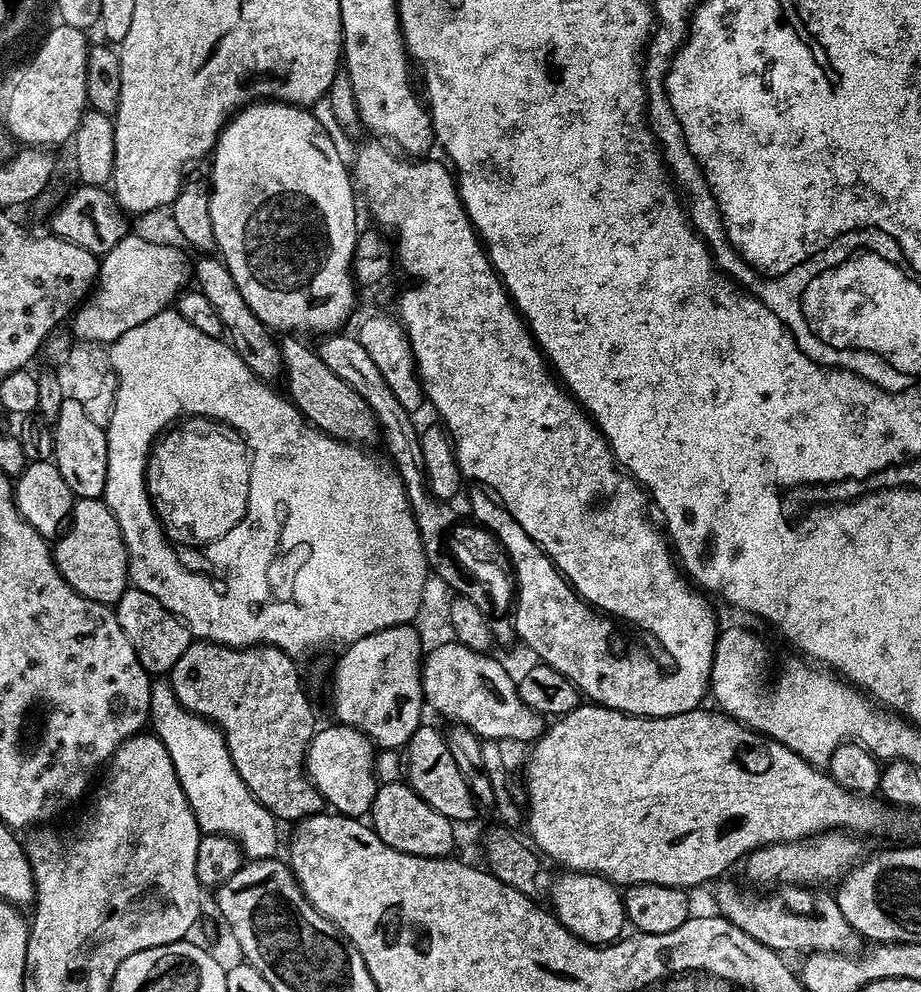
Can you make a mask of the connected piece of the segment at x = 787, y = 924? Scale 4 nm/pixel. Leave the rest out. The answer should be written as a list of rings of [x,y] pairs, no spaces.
[[[720,882],[715,885],[716,888],[716,904],[719,915],[725,916],[734,926],[738,926],[738,930],[742,930],[750,938],[754,938],[758,942],[762,942],[767,948],[781,954],[789,954],[788,952],[800,952],[799,954],[807,954],[809,952],[848,952],[858,943],[858,937],[853,932],[850,922],[846,922],[846,918],[842,918],[842,910],[838,906],[835,895],[820,890],[816,897],[808,896],[801,902],[800,908],[804,912],[795,912],[794,909],[788,908],[788,904],[780,896],[768,896],[772,894],[764,894],[759,900],[755,896],[757,893],[743,892],[736,884],[724,884]]]

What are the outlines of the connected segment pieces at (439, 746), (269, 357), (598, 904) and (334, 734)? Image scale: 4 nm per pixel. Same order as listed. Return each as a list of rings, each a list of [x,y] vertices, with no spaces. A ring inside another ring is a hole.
[[[428,722],[421,723],[418,730],[408,739],[406,745],[406,783],[408,787],[424,799],[427,804],[447,820],[459,822],[468,820],[478,812],[476,799],[472,797],[466,778],[458,770],[458,762],[454,762],[452,751],[445,733],[431,728]]]
[[[204,254],[199,258],[201,260],[197,259],[194,264],[195,283],[200,283],[197,284],[199,292],[207,298],[210,306],[214,306],[214,310],[218,310],[218,318],[222,318],[224,323],[223,331],[228,332],[227,339],[238,354],[238,358],[242,358],[242,362],[246,362],[246,366],[250,366],[250,370],[254,370],[254,374],[259,380],[276,382],[279,376],[281,379],[285,367],[277,337],[254,314],[254,310],[250,310],[250,306],[246,306],[246,298],[242,298],[223,259],[212,254]]]
[[[590,872],[563,873],[565,876],[556,876],[550,889],[550,908],[560,923],[566,925],[573,934],[588,944],[603,946],[614,944],[621,939],[626,932],[626,917],[624,915],[624,897],[621,889],[604,876],[593,876]]]
[[[332,722],[329,728],[321,727],[313,734],[304,767],[308,779],[319,790],[329,809],[342,816],[364,818],[372,811],[378,787],[376,753],[373,741],[368,739],[365,732],[339,722]]]

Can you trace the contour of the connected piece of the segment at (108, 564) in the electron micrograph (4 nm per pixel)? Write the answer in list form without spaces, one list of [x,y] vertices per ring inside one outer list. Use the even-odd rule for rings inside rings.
[[[77,499],[70,513],[72,525],[55,541],[52,557],[57,570],[78,594],[99,604],[115,606],[129,587],[128,547],[124,544],[118,518],[103,499]],[[60,540],[60,541],[59,541]]]

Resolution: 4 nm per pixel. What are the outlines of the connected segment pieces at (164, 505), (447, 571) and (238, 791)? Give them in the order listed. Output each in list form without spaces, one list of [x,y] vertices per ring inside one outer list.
[[[198,416],[169,427],[148,453],[146,473],[148,497],[152,499],[152,508],[160,519],[165,536],[176,546],[207,546],[224,539],[232,533],[234,526],[240,524],[240,519],[246,514],[253,471],[249,445],[229,424],[223,424],[220,420],[209,420],[207,416]]]
[[[325,335],[321,339],[324,341],[318,346],[315,345],[314,351],[317,356],[322,358],[322,362],[326,362],[326,366],[330,366],[330,370],[334,374],[338,374],[338,378],[342,378],[342,382],[346,382],[356,391],[358,398],[362,398],[362,402],[366,402],[366,406],[370,406],[370,410],[376,416],[379,435],[382,440],[384,436],[384,448],[388,451],[387,459],[404,479],[404,489],[408,495],[408,501],[412,503],[412,512],[415,514],[415,524],[418,526],[429,571],[442,578],[452,587],[453,591],[466,596],[484,615],[491,615],[494,609],[488,600],[487,592],[482,585],[462,575],[448,553],[446,537],[457,523],[458,517],[456,517],[455,510],[451,508],[453,507],[451,503],[436,499],[429,491],[427,472],[424,469],[422,458],[422,446],[420,445],[421,433],[418,428],[416,432],[416,424],[412,421],[413,413],[407,412],[402,406],[402,402],[398,402],[394,390],[390,390],[390,386],[386,386],[386,378],[382,378],[382,370],[378,370],[378,366],[374,366],[374,358],[370,358],[366,346],[362,346],[360,339],[355,335],[340,335]]]
[[[164,678],[157,679],[152,685],[150,724],[156,727],[153,728],[155,735],[160,737],[174,762],[178,782],[182,782],[182,790],[200,823],[201,833],[230,836],[251,859],[269,859],[275,853],[272,851],[276,848],[278,821],[257,804],[246,782],[242,782],[219,728],[212,721],[186,711],[178,702],[171,683]]]

